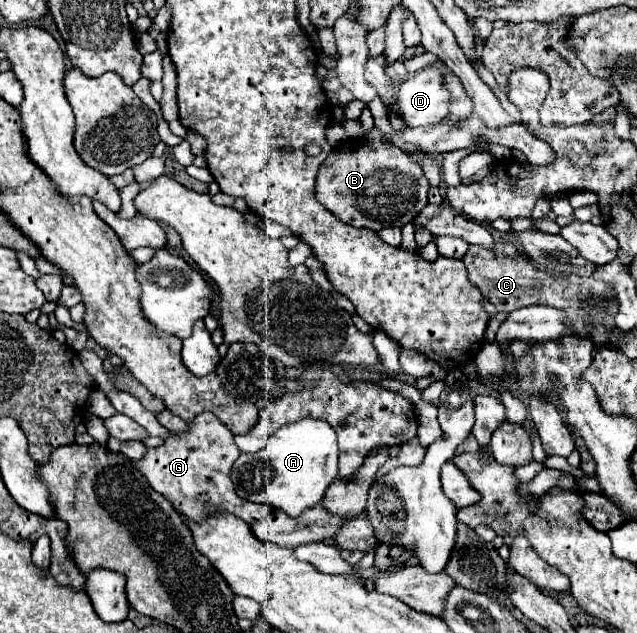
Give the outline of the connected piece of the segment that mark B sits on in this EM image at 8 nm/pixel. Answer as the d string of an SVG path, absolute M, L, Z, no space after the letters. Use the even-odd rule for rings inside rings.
M374 128L362 138L348 140L344 148L334 148L322 162L316 182L316 198L336 218L368 230L382 226L406 226L428 204L428 178L408 154L386 146L382 132Z

